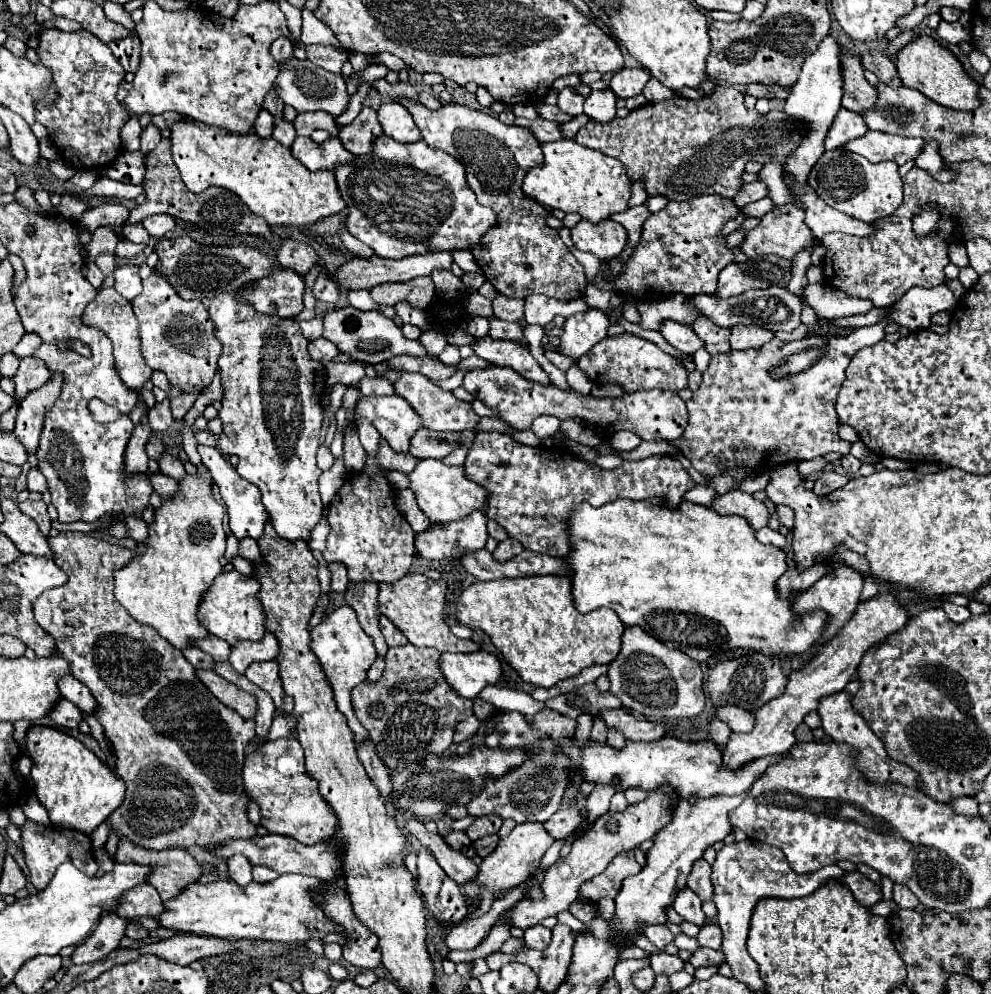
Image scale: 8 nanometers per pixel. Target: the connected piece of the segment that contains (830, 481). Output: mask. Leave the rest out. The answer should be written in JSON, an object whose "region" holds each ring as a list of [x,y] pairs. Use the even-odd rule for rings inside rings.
{"region":[[[826,470],[826,472],[822,472],[822,474],[818,476],[818,480],[816,480],[816,484],[814,484],[814,494],[826,496],[826,494],[842,488],[844,484],[848,484],[848,480],[850,480],[850,478],[844,476],[844,474],[838,474],[838,472],[834,472],[834,470]]]}

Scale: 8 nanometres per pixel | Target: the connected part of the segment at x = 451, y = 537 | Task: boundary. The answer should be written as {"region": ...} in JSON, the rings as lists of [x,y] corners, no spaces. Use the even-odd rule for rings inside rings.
{"region":[[[474,512],[464,520],[432,526],[426,532],[416,534],[414,546],[416,554],[430,560],[442,560],[450,558],[450,550],[456,554],[464,550],[482,550],[486,540],[486,516],[482,512]]]}

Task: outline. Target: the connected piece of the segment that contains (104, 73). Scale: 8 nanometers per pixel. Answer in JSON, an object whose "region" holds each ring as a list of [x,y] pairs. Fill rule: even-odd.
{"region":[[[42,30],[36,52],[40,62],[52,70],[60,94],[56,104],[36,104],[36,120],[48,128],[50,140],[60,158],[74,170],[92,170],[110,164],[122,150],[120,130],[130,118],[116,98],[118,84],[124,78],[124,68],[110,48],[86,30]]]}

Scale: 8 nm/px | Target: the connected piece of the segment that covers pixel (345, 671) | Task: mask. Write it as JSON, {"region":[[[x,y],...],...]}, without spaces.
{"region":[[[340,606],[334,612],[326,614],[324,620],[312,630],[312,644],[310,644],[312,652],[318,656],[322,668],[326,670],[326,678],[332,684],[334,690],[334,698],[338,704],[338,710],[346,716],[350,730],[354,732],[354,740],[362,742],[368,732],[360,726],[360,722],[356,720],[356,714],[352,710],[350,704],[350,690],[366,680],[366,672],[372,666],[372,662],[376,660],[376,648],[372,644],[372,638],[362,630],[356,612],[352,606]]]}

